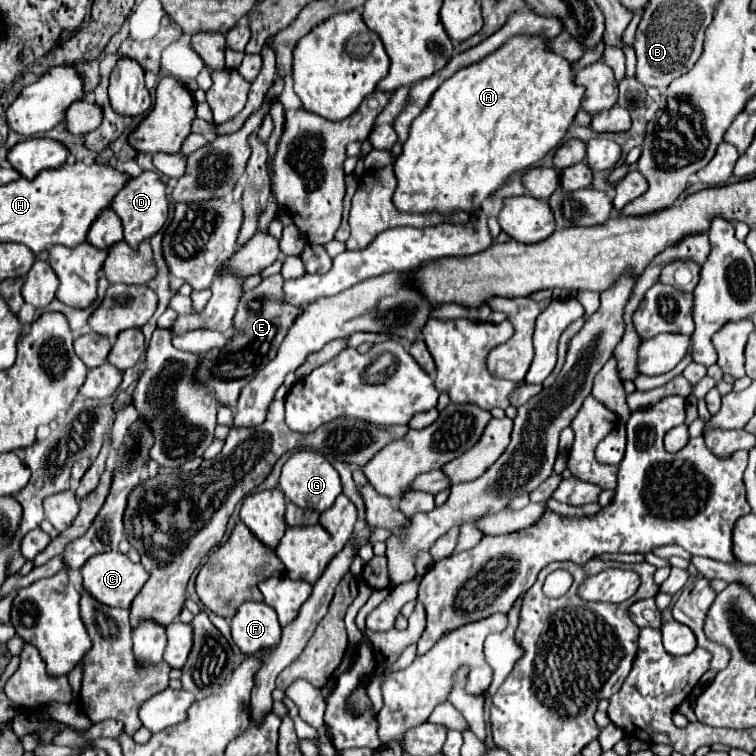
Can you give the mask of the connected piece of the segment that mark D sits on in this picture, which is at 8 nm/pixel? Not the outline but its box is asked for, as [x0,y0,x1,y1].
[111,171,169,249]

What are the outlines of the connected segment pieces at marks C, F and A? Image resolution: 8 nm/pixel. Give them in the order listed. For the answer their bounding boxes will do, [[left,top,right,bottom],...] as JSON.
[[81,551,149,607],[231,603,281,655],[393,35,585,213]]

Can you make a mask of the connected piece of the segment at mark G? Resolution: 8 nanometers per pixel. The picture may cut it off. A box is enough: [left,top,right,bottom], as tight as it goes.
[279,449,341,513]

